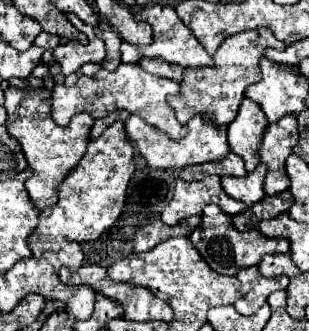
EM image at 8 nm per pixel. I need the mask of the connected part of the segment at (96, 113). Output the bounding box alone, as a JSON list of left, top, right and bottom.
[51,64,183,140]

